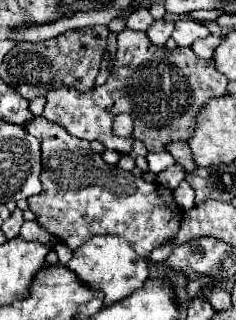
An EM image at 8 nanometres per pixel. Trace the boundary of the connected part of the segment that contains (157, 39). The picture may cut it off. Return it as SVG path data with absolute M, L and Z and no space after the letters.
M160 19L160 21L154 21L154 25L148 29L148 37L154 45L164 45L170 39L172 31L174 31L174 21Z

